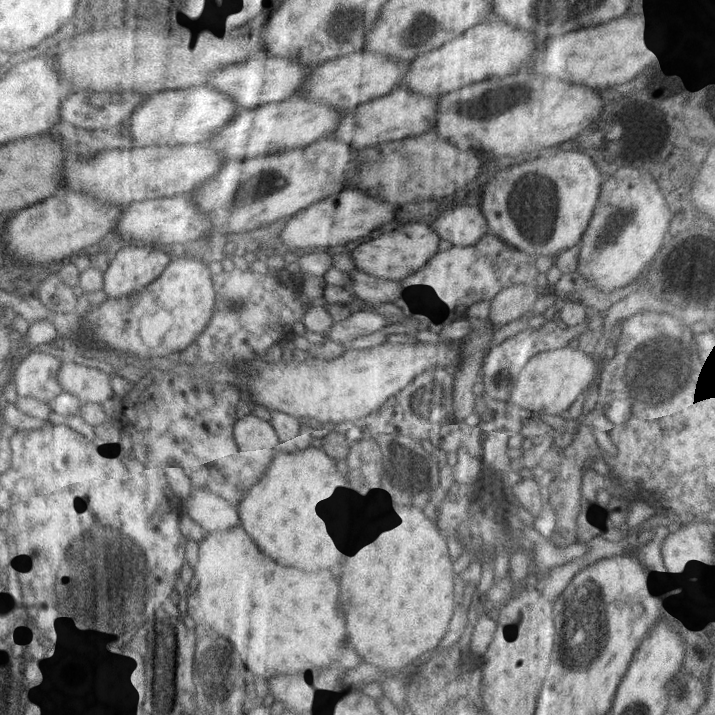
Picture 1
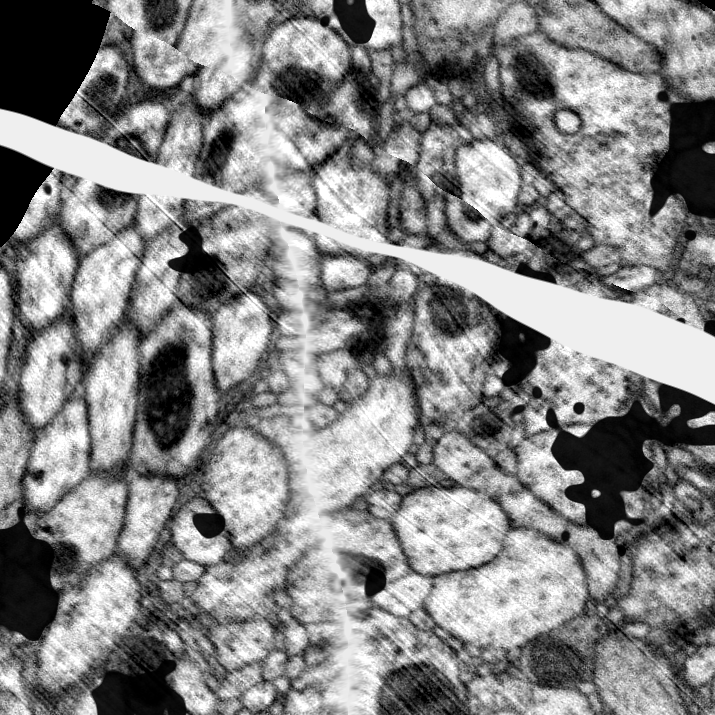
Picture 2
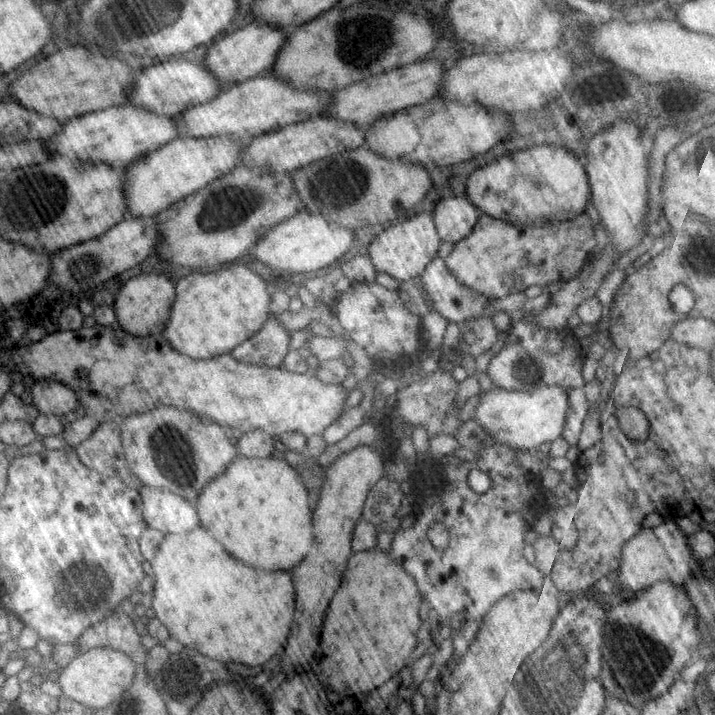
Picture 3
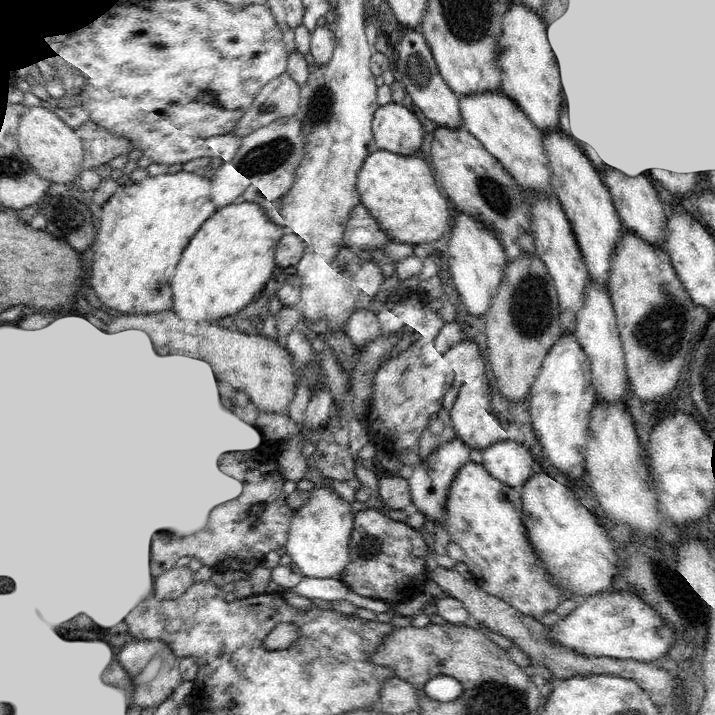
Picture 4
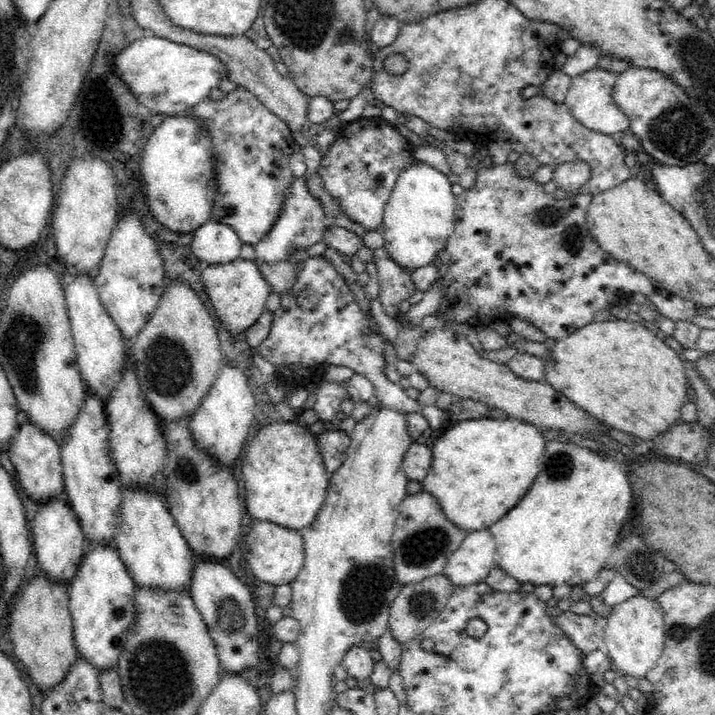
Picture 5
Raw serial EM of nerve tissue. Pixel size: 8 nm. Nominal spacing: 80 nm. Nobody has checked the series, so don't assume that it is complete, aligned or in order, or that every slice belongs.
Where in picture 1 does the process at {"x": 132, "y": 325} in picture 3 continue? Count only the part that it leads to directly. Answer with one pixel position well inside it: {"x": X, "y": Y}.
{"x": 133, "y": 269}

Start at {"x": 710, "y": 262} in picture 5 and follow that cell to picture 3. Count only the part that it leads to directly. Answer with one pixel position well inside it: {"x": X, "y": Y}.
{"x": 507, "y": 645}

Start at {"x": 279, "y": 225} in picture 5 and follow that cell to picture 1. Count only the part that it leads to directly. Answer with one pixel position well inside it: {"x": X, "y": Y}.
{"x": 376, "y": 291}

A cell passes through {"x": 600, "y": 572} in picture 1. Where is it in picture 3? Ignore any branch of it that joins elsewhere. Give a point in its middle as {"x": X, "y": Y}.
{"x": 551, "y": 709}

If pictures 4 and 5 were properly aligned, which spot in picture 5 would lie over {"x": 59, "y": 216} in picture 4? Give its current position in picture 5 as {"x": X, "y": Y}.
{"x": 652, "y": 566}

